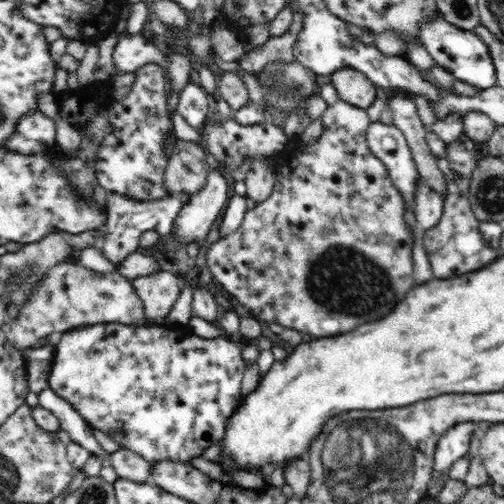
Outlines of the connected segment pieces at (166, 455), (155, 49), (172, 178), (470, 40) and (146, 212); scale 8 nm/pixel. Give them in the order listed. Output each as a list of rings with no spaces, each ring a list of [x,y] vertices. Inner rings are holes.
[[[104,323],[92,324],[78,328],[74,328],[69,332],[56,337],[56,351],[54,351],[52,369],[49,375],[49,388],[60,399],[68,402],[70,407],[78,411],[78,415],[82,417],[92,428],[102,430],[106,436],[116,440],[116,444],[121,448],[131,450],[138,456],[155,464],[158,460],[176,460],[183,461],[186,465],[191,465],[192,458],[203,456],[204,450],[218,445],[220,440],[224,438],[224,430],[228,424],[228,418],[232,417],[237,410],[242,398],[240,386],[244,378],[245,367],[244,358],[241,350],[241,341],[236,338],[226,337],[208,339],[199,338],[199,336],[190,336],[190,334],[180,334],[180,332],[172,332],[166,328],[160,328],[160,325],[124,325],[120,323]]]
[[[140,32],[120,36],[113,51],[113,62],[122,74],[135,72],[150,63],[158,63],[164,70],[167,68],[164,48],[153,44]]]
[[[176,140],[168,159],[163,174],[163,187],[167,192],[192,195],[206,186],[211,168],[206,161],[206,152],[199,144]]]
[[[432,15],[428,19],[429,22],[420,25],[419,40],[440,67],[452,73],[454,78],[481,88],[481,90],[496,85],[496,69],[492,62],[490,49],[478,37],[478,34],[473,31],[462,31],[447,23],[441,16]]]
[[[106,191],[107,205],[106,228],[108,233],[103,238],[103,242],[98,246],[102,254],[114,265],[121,263],[129,254],[135,252],[139,247],[139,238],[146,230],[155,230],[161,236],[166,236],[172,229],[172,222],[178,216],[183,203],[172,194],[164,198],[151,201],[134,200],[122,194]]]

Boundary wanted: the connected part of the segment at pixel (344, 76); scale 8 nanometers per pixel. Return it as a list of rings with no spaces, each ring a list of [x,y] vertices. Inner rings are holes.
[[[342,68],[330,75],[339,99],[361,109],[372,106],[376,99],[376,85],[365,74],[352,68]]]

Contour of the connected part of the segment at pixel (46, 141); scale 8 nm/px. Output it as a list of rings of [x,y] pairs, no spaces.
[[[37,108],[16,122],[16,133],[2,147],[16,153],[34,154],[51,149],[56,140],[54,121]]]

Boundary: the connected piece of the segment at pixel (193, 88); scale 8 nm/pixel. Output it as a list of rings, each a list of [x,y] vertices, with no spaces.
[[[193,79],[190,84],[186,84],[184,90],[180,92],[177,111],[198,133],[201,132],[202,124],[208,116],[209,94],[196,79]]]

